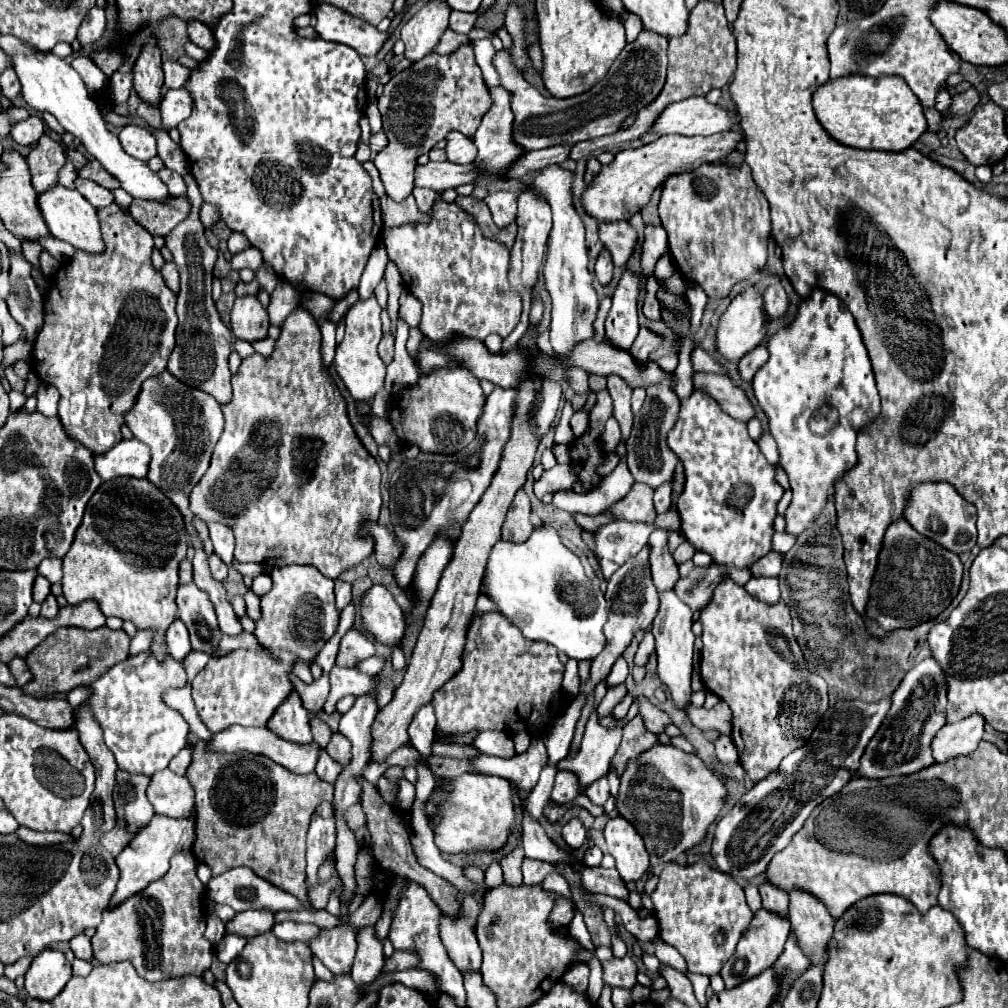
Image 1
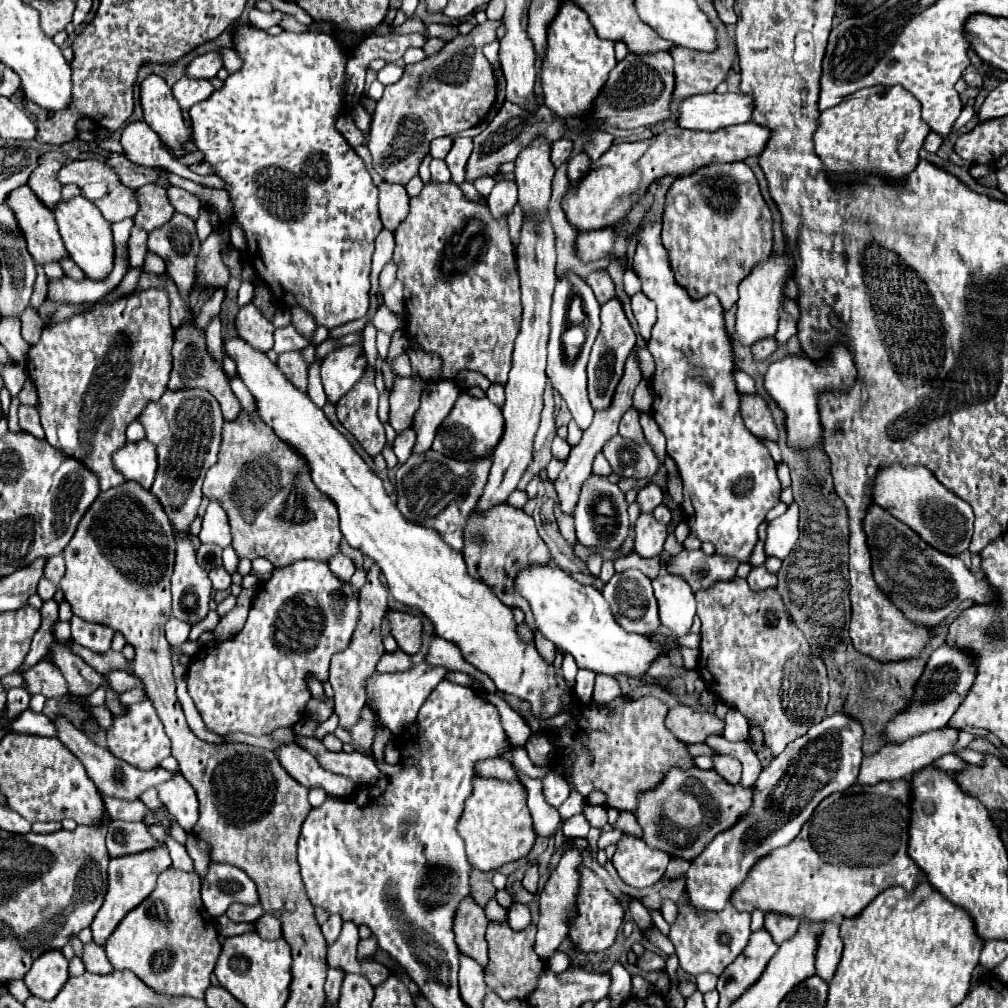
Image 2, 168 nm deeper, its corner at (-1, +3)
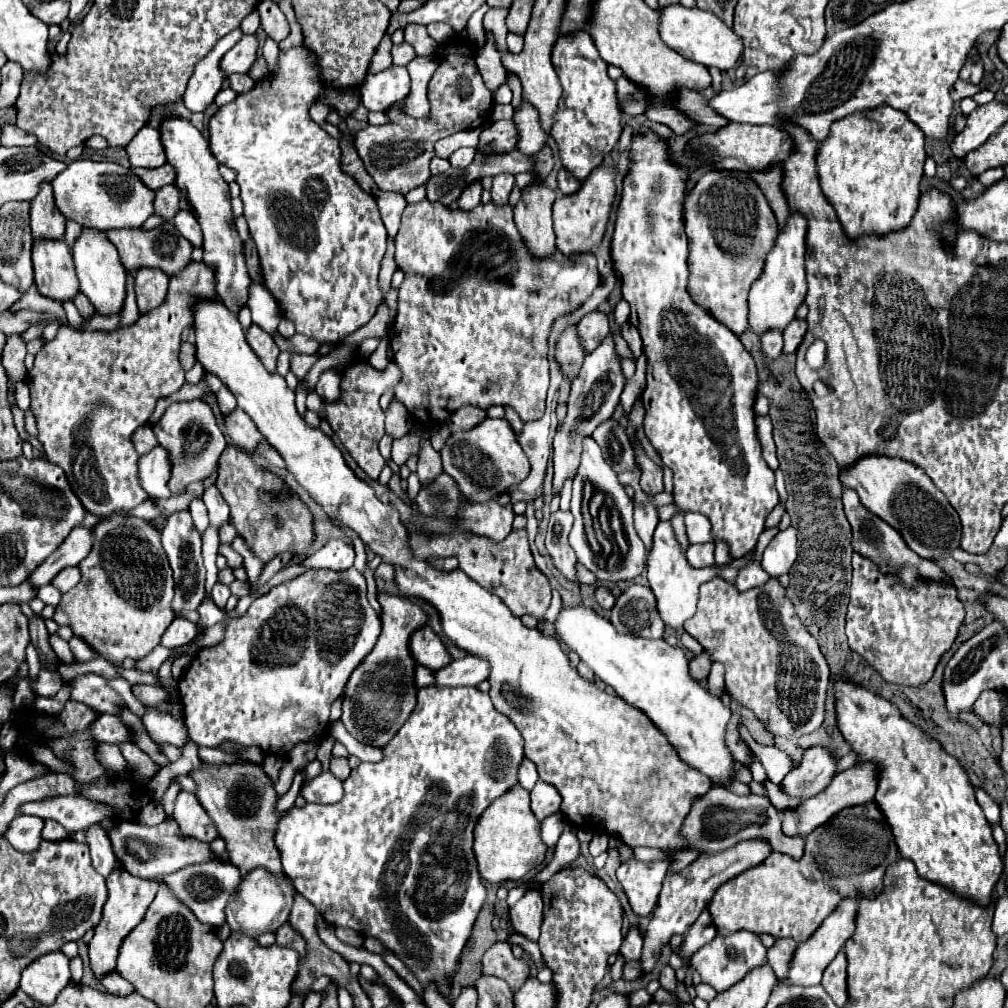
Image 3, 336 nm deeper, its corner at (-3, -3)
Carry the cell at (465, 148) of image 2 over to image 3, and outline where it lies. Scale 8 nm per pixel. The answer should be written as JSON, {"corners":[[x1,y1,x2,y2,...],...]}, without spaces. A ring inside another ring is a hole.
{"corners":[[459,148,455,154,451,154,449,162,453,168,465,168,475,158,475,148]]}

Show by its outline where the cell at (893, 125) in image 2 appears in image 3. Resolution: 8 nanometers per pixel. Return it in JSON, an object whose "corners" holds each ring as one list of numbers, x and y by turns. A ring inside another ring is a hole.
{"corners":[[879,106,869,112,855,112,837,120,831,126,827,140,821,142,817,150,817,172,823,194,835,208,839,222,849,238,857,238,867,232,891,232,905,228,917,210,919,200,919,180,923,176,925,154,925,134,923,130,907,120,905,112,891,106]]}

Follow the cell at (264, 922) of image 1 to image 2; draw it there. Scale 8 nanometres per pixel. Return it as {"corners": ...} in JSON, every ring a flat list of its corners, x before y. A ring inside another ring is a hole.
{"corners":[[265,914,265,918,259,918,255,922,255,928,257,928,257,934,265,940,281,938,281,922,271,914]]}

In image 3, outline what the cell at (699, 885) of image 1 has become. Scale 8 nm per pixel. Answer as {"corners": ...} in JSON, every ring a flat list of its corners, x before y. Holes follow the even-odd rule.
{"corners":[[739,930,727,936,717,934,713,942,699,948,689,960,691,968,701,976,701,982,713,986,717,992,727,990,731,984,739,982,751,968,757,968,765,962,767,962,767,948,761,944,757,934,751,934,747,930]]}

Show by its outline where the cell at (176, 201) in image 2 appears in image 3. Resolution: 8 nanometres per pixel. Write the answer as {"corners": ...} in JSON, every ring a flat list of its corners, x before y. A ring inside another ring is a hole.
{"corners":[[179,210,173,218,173,224,193,246,201,246,201,228,191,210]]}

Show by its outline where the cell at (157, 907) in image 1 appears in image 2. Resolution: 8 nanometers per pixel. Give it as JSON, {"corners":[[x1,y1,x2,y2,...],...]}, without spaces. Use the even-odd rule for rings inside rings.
{"corners":[[167,868,157,880,157,888,133,908,105,944,105,954,115,970,129,970,149,988,165,996,205,998,211,972,219,958,219,934,215,920,207,918,199,896,199,876]]}

